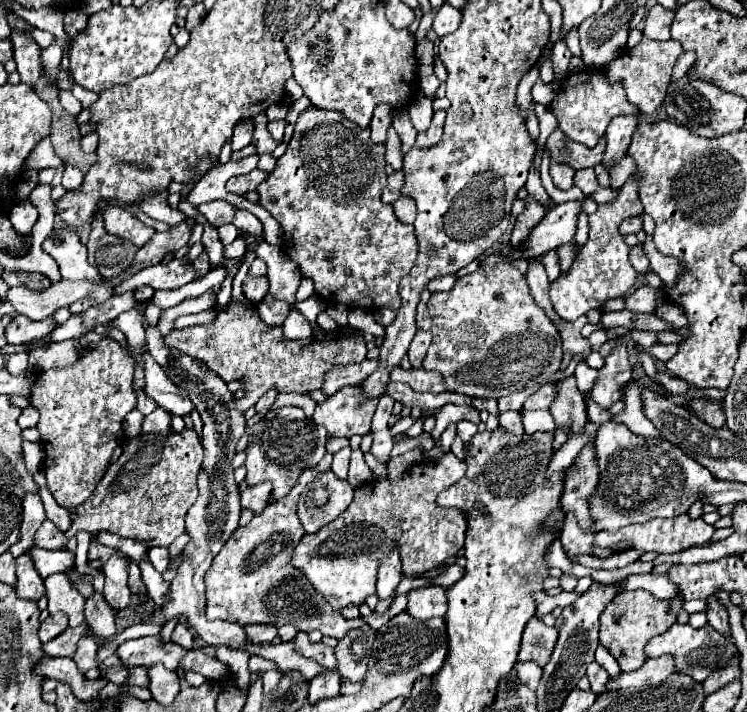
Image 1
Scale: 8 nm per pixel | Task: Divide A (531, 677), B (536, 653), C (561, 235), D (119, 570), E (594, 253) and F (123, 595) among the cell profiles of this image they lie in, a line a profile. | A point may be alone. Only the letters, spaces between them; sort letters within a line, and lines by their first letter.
A
B
C
D F
E

